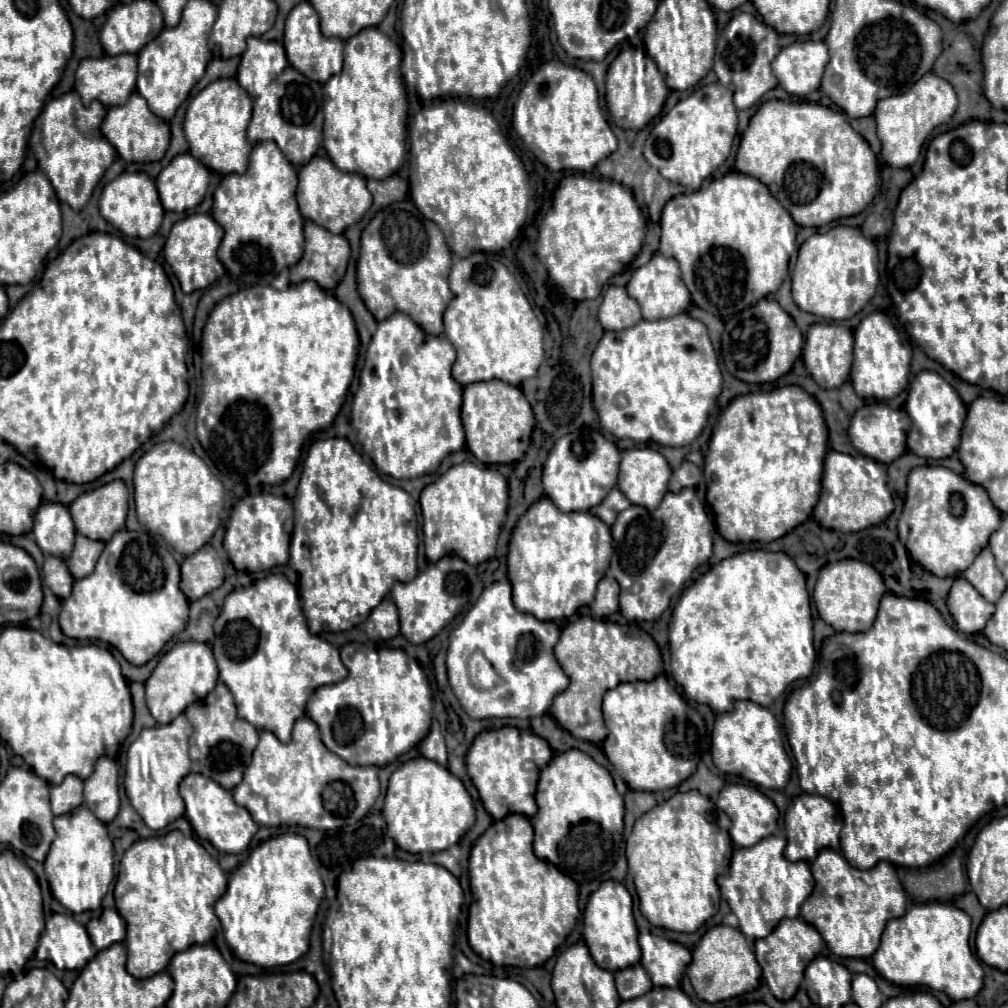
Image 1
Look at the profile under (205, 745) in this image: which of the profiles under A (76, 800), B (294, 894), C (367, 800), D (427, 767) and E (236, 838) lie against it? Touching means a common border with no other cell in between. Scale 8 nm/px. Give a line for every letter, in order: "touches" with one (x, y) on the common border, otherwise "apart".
A: apart
B: apart
C: touches (250, 762)
D: apart
E: touches (214, 781)

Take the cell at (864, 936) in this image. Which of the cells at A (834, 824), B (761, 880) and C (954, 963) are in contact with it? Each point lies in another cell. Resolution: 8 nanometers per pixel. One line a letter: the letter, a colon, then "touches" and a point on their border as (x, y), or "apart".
A: touches (820, 852)
B: touches (810, 890)
C: touches (884, 928)

